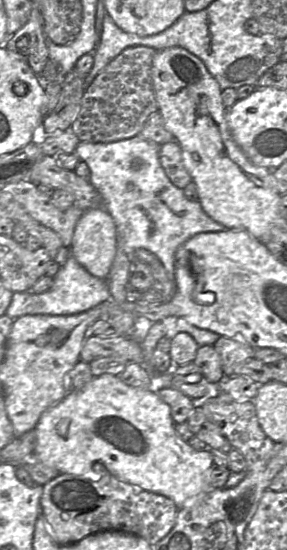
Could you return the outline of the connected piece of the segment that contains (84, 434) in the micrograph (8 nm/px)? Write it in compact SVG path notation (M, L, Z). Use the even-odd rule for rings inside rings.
M103 374L98 377L94 377L79 390L69 390L66 396L57 405L46 410L41 415L34 431L37 437L34 454L42 463L48 467L56 469L60 474L72 474L92 478L92 474L98 474L94 472L94 464L99 462L105 466L108 473L114 475L119 480L129 483L135 487L139 487L143 490L163 495L171 499L179 509L190 506L192 502L201 497L201 495L204 495L212 489L217 489L211 488L211 469L214 467L214 464L210 451L208 449L195 450L188 442L184 441L177 434L175 423L171 416L171 408L158 396L156 392L147 387L127 385L118 376Z

